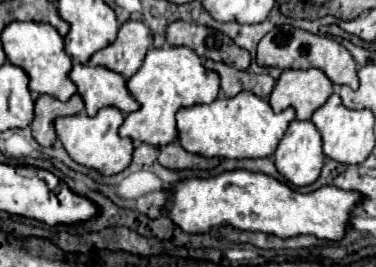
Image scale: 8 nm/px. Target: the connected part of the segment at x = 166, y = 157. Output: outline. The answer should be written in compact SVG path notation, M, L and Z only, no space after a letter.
M171 142L159 148L159 164L169 170L185 170L185 168L187 170L213 170L219 164L219 160L191 154L179 142Z

